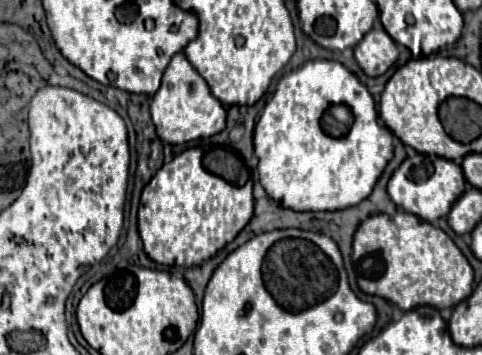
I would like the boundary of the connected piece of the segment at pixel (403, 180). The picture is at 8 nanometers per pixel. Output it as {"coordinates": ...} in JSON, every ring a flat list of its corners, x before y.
{"coordinates":[[431,154,407,156,401,162,401,166,393,172,387,184,391,200,425,222,435,222,441,216,447,216,453,202,463,194,463,190,465,190,465,176,461,166,455,164,453,160,445,160,441,156,431,156]]}

